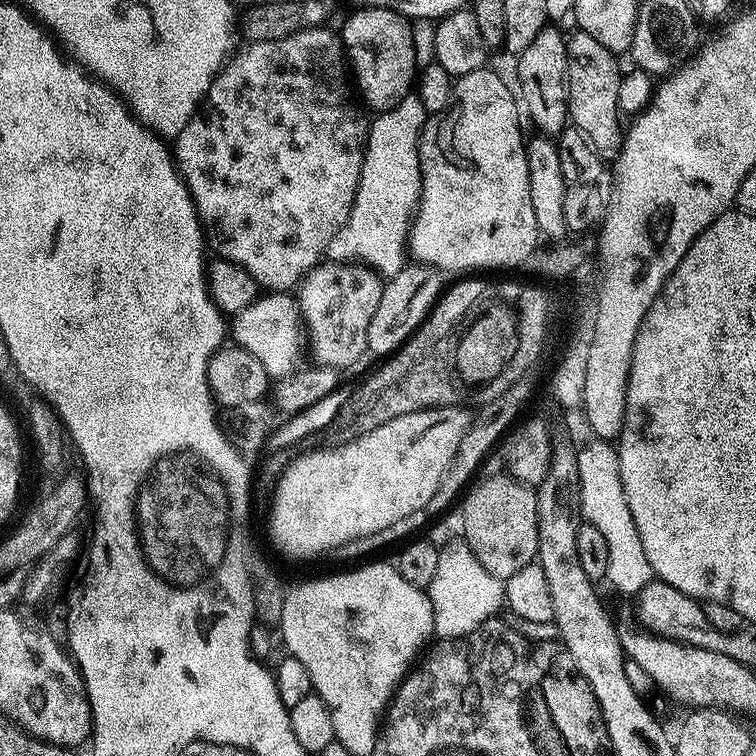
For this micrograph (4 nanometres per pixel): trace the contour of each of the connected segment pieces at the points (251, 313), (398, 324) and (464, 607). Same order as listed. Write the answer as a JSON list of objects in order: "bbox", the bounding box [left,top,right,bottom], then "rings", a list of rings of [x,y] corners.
[{"bbox":[230,292,302,378],"rings":[[[282,292],[257,295],[256,300],[235,313],[230,320],[230,336],[237,345],[245,348],[262,362],[270,378],[288,376],[297,371],[302,348],[302,321],[298,304],[291,295]]]},{"bbox":[368,262,446,358],"rings":[[[419,262],[409,263],[400,269],[397,276],[391,277],[385,283],[382,299],[374,309],[374,318],[370,318],[368,352],[380,356],[379,358],[387,358],[397,348],[402,347],[428,317],[428,311],[436,305],[436,301],[441,299],[446,288],[444,280],[446,280],[445,273],[440,269],[429,268],[428,265]]]},{"bbox":[426,538,505,638],"rings":[[[463,538],[448,540],[439,545],[438,570],[426,585],[428,601],[434,614],[434,632],[437,637],[451,638],[470,634],[479,624],[495,617],[496,610],[505,603],[504,584],[474,558],[474,550]]]}]

